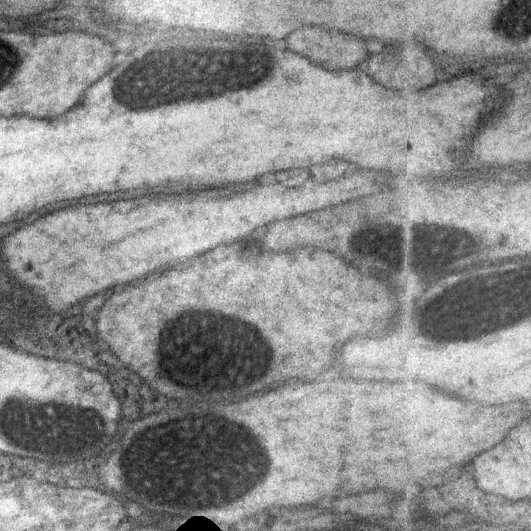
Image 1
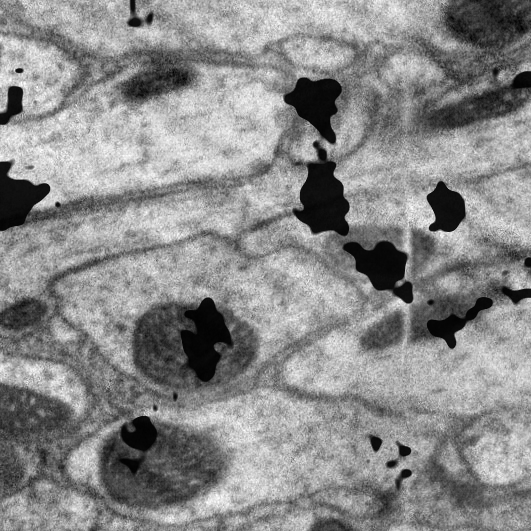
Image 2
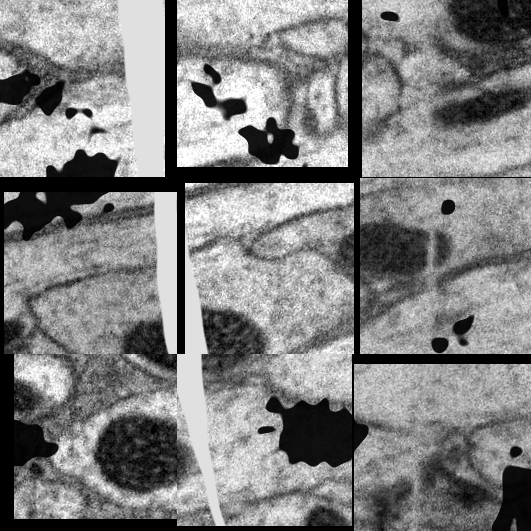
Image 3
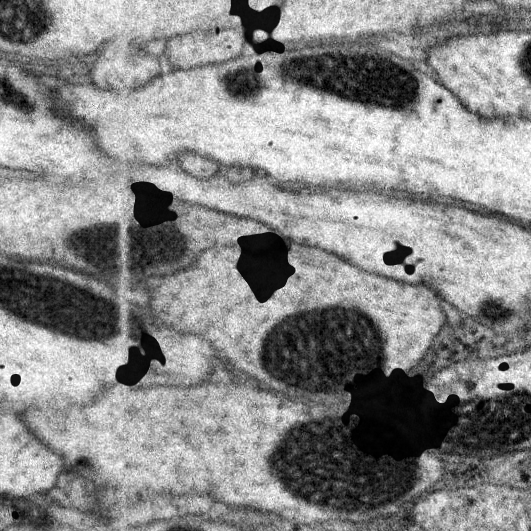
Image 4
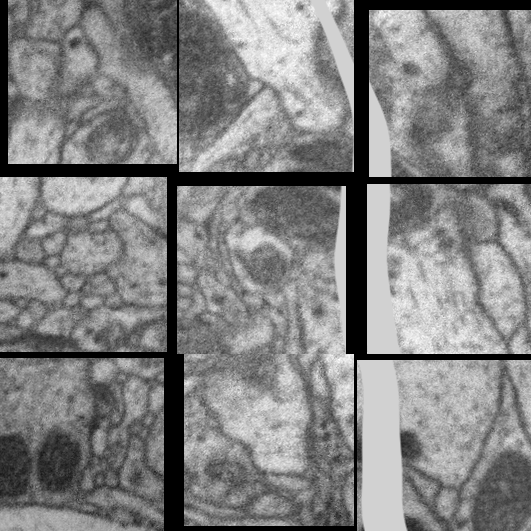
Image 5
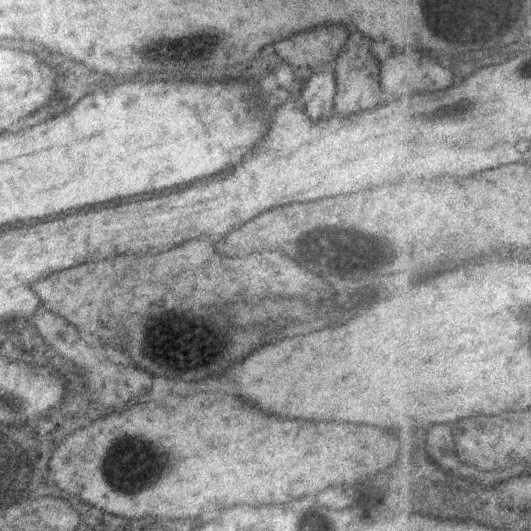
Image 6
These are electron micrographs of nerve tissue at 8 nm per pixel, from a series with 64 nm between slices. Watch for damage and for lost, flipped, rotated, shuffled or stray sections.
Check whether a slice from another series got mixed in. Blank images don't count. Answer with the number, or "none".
5

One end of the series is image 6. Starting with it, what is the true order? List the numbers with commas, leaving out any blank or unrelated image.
6, 3, 2, 4, 1

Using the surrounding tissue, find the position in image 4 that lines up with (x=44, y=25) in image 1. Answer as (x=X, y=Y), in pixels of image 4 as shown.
(x=486, y=25)

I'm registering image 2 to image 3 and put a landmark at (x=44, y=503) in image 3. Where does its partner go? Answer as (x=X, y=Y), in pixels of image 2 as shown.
(x=50, y=513)

